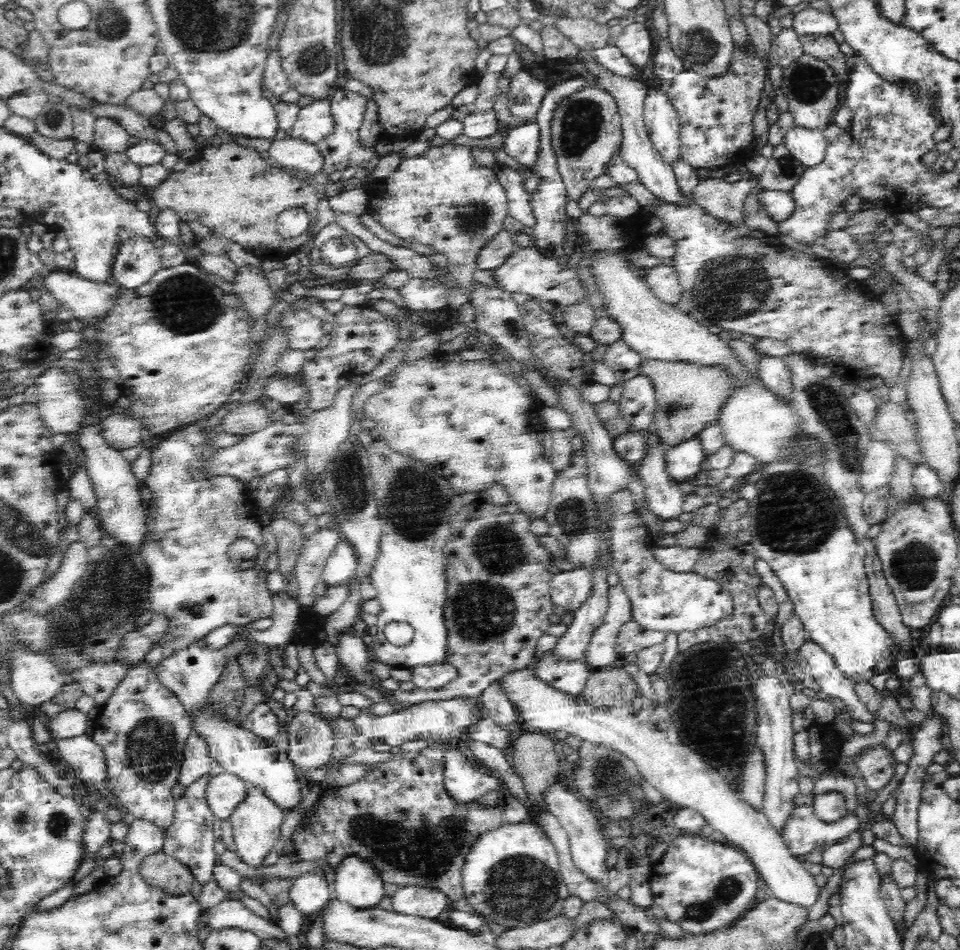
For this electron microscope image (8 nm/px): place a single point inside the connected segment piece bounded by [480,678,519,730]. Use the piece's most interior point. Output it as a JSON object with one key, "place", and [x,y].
{"place":[502,710]}

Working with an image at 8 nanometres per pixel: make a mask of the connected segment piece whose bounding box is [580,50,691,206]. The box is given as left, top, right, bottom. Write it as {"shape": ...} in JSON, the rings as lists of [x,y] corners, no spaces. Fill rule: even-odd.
{"shape":[[[580,50],[580,53],[586,71],[597,78],[600,86],[616,99],[617,109],[621,114],[623,130],[623,139],[619,154],[626,161],[626,164],[636,170],[638,180],[640,180],[641,184],[650,190],[656,198],[680,206],[690,204],[690,199],[688,199],[688,197],[682,197],[682,193],[680,193],[680,187],[678,187],[678,183],[676,183],[673,167],[662,161],[662,157],[656,152],[656,148],[654,148],[647,128],[645,127],[644,101],[648,89],[640,81],[620,77],[612,72],[601,70],[598,65],[594,65],[594,61],[590,59],[590,55],[588,55],[587,52]]]}

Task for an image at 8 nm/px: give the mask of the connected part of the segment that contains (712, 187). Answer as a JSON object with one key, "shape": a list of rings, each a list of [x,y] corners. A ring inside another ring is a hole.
{"shape":[[[756,176],[740,179],[733,183],[717,178],[699,179],[698,184],[693,190],[693,198],[697,205],[700,205],[714,218],[738,226],[738,224],[744,223],[744,201],[752,192],[752,189],[758,186],[760,186],[760,182]]]}

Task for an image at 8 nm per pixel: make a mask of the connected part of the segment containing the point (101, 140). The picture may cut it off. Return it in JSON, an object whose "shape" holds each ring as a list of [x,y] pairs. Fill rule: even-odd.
{"shape":[[[100,117],[95,122],[95,136],[91,146],[102,153],[125,152],[128,145],[128,131],[108,117]]]}

